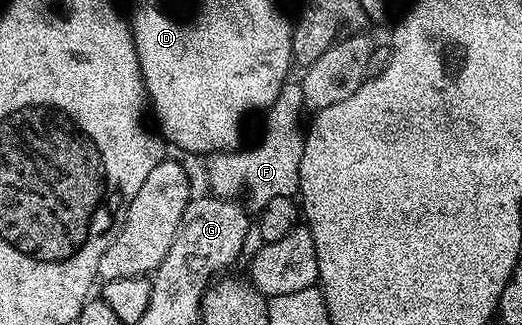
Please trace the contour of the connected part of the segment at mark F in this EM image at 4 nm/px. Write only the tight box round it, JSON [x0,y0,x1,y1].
[207,83,307,210]

